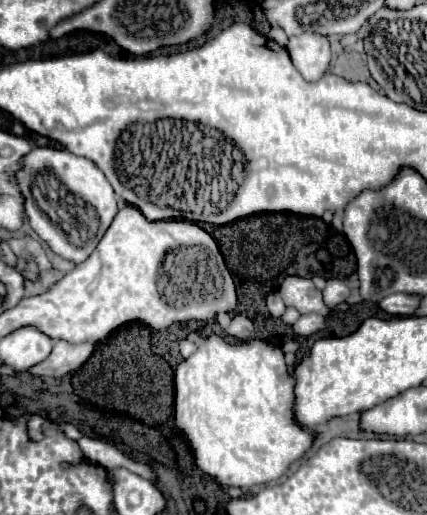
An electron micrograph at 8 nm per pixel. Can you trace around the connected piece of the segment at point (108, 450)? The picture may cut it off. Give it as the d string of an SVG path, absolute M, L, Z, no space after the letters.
M80 438L78 440L82 452L86 454L86 458L94 464L100 464L104 468L128 468L130 472L138 474L140 478L146 478L150 482L154 482L156 474L154 470L150 470L150 466L146 466L146 462L134 462L132 458L126 458L126 454L122 454L116 446L112 446L106 440L98 440L98 438Z

